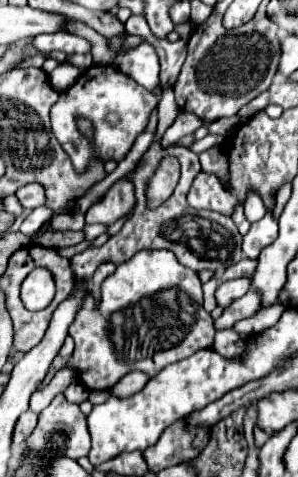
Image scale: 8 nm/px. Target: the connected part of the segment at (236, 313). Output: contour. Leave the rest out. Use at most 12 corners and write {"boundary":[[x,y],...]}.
{"boundary":[[251,289],[233,301],[219,319],[217,331],[259,311],[259,295]]}

